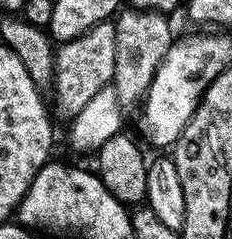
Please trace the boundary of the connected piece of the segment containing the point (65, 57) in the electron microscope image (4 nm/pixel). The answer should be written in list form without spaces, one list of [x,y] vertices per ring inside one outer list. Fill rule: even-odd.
[[[107,21],[88,29],[80,37],[61,44],[54,53],[54,85],[52,94],[58,107],[67,117],[80,113],[84,105],[99,93],[100,89],[113,84],[116,69],[116,29]]]

